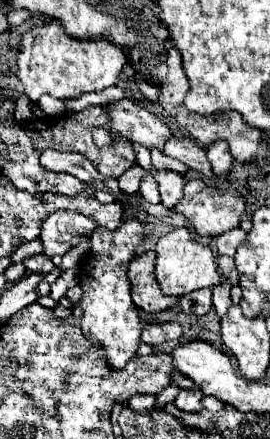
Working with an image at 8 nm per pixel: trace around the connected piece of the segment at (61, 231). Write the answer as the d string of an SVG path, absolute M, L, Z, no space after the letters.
M55 211L51 213L43 225L39 241L43 243L43 255L63 255L63 249L77 245L81 239L89 237L97 227L95 221L83 217L75 211Z

